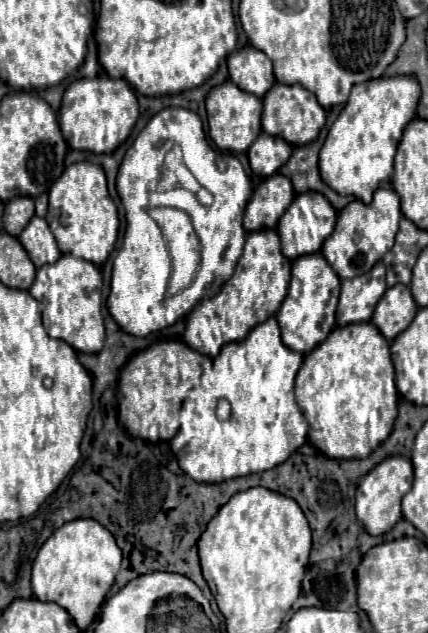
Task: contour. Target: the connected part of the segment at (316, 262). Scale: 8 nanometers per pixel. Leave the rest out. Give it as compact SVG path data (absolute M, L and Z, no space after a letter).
M320 252L298 256L292 262L292 280L288 294L276 314L282 332L282 342L288 348L294 348L296 352L302 354L310 352L310 348L316 348L316 344L320 344L336 326L334 314L338 306L338 296L340 296L340 278L330 268L330 264L326 264L326 258Z

